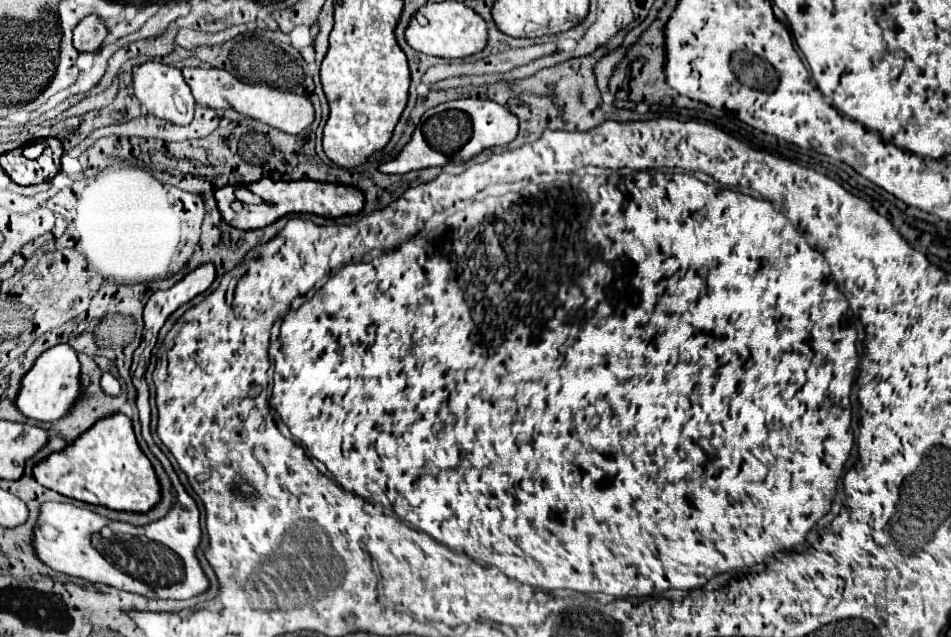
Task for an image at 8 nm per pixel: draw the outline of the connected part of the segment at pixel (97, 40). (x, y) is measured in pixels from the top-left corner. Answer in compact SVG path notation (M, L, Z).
M90 14L74 28L74 48L78 52L96 52L102 46L106 34L108 28L102 24L102 20L96 14Z

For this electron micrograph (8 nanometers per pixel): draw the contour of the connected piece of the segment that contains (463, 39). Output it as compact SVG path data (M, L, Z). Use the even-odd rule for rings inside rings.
M428 2L418 10L428 20L426 26L420 26L414 18L406 28L406 42L428 56L442 56L442 58L464 58L470 54L480 52L486 46L486 22L478 16L472 8L460 2Z

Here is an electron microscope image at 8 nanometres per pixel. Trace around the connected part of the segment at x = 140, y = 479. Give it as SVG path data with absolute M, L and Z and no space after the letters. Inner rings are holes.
M122 412L98 420L64 450L38 462L32 472L36 482L48 490L112 510L148 512L160 500L160 484L152 464L136 442L130 418Z

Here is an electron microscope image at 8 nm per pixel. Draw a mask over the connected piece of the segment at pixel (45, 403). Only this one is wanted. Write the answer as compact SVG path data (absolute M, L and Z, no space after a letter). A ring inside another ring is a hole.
M58 344L40 354L34 362L34 366L22 376L20 390L16 396L16 408L30 420L36 422L56 422L66 414L66 410L72 408L78 392L80 362L76 358L76 352L68 344Z

